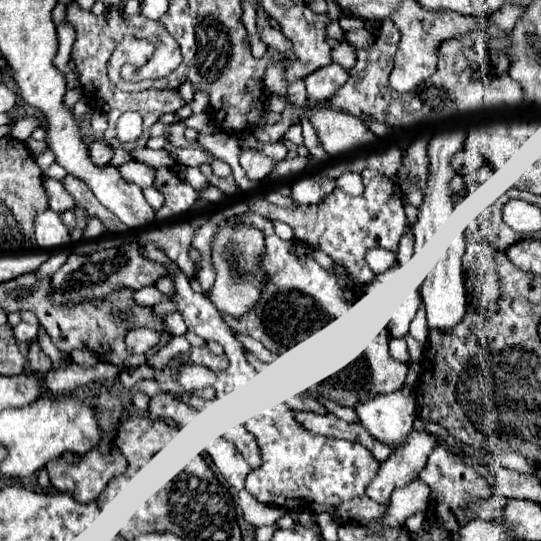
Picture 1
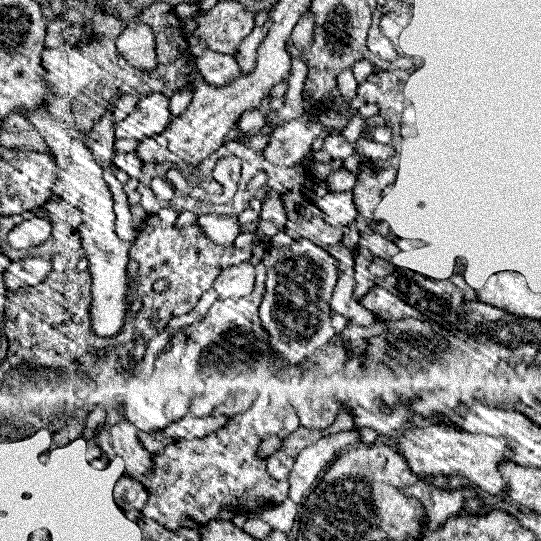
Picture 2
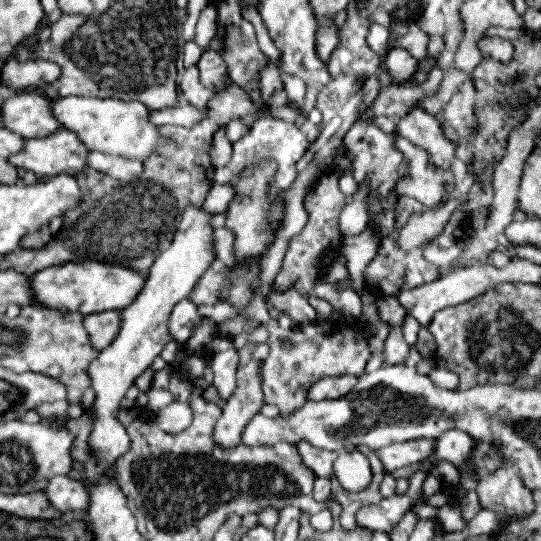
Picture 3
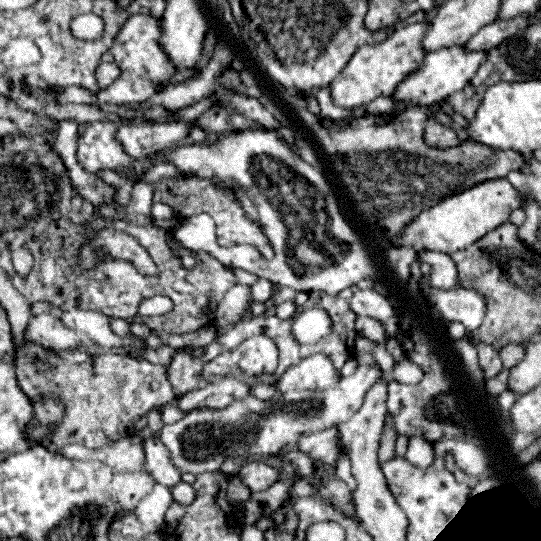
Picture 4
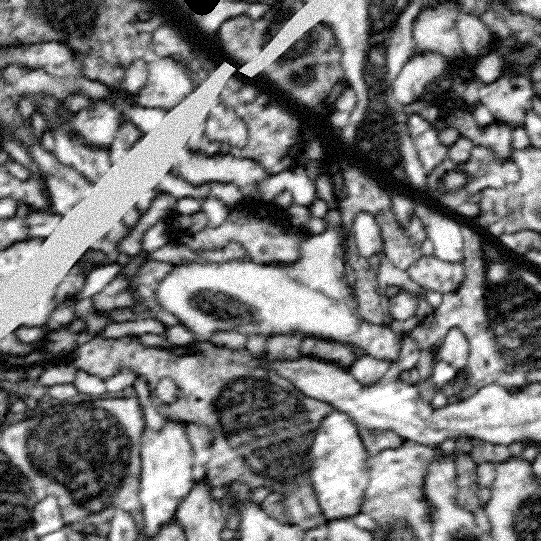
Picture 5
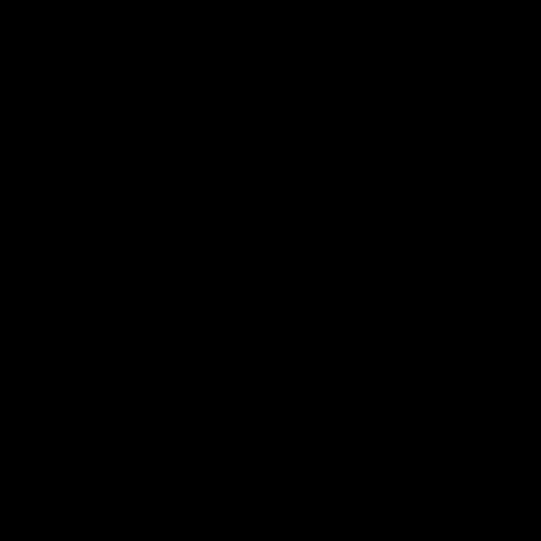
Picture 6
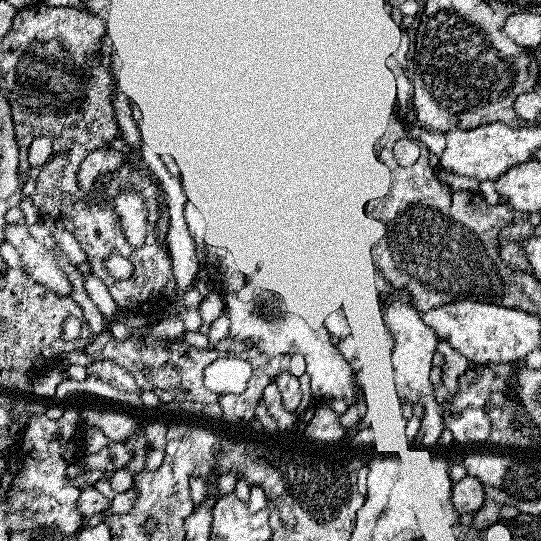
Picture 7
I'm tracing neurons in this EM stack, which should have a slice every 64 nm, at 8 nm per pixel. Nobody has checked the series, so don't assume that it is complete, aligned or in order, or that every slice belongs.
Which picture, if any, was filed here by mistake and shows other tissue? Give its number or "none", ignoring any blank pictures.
none

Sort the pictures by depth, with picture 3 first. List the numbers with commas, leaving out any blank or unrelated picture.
3, 5, 7, 4, 2, 1

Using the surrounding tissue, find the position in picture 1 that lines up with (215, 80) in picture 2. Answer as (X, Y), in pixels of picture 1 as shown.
(329, 92)

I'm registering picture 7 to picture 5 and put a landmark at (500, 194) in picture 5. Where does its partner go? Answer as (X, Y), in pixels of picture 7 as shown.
(152, 495)

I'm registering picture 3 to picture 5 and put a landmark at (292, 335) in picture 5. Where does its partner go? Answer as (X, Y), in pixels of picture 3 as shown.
(217, 250)

